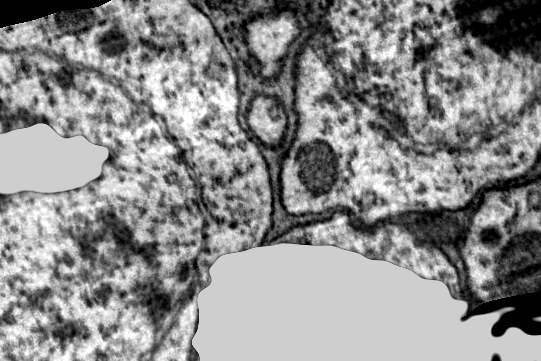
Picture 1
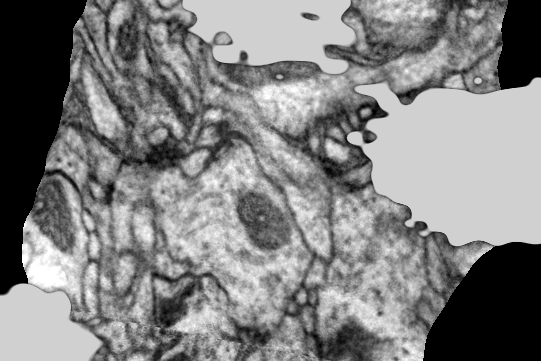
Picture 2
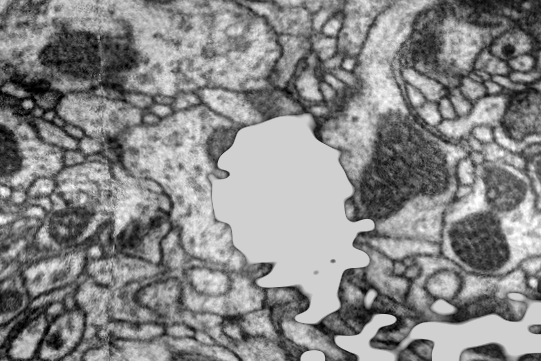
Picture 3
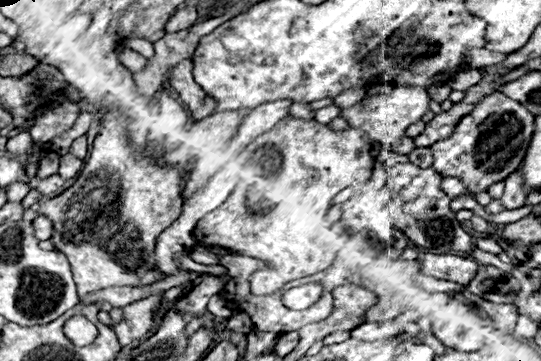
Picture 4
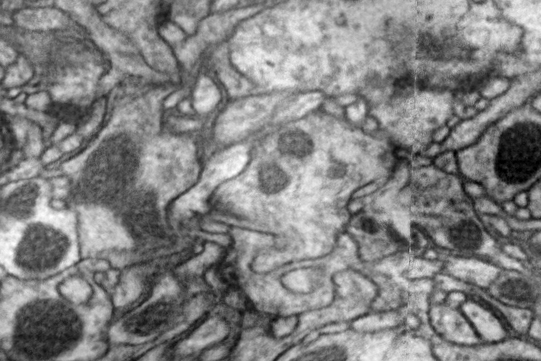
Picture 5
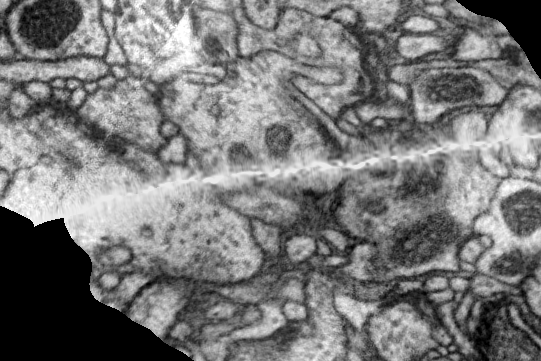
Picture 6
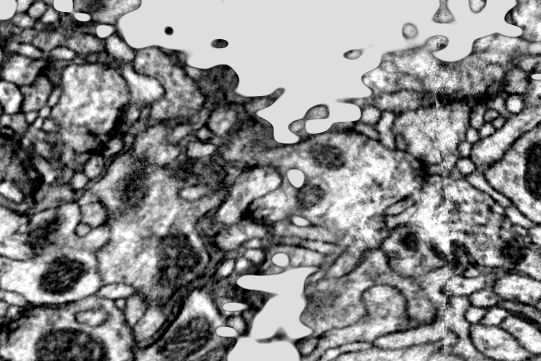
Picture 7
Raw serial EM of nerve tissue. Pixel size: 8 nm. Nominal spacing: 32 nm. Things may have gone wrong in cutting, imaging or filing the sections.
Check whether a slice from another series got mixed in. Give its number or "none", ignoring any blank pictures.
1

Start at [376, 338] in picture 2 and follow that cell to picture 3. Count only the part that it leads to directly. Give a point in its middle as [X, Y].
[97, 30]

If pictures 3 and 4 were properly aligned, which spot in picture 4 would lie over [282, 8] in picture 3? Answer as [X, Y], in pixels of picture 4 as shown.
[185, 33]

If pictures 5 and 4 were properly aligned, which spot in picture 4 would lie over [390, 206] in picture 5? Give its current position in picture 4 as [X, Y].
[369, 209]

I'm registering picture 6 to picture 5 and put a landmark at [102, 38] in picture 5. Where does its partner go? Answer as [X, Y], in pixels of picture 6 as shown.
[359, 344]

